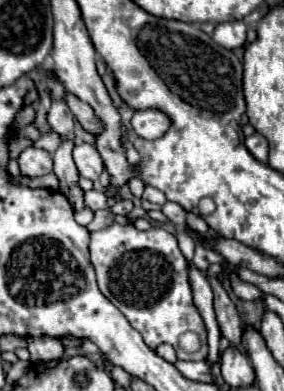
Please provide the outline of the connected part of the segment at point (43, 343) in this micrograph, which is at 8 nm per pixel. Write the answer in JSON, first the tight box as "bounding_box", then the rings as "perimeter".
{"bounding_box":[27,338,65,364],"perimeter":[[[27,338],[29,346],[27,350],[31,352],[31,362],[33,364],[43,364],[51,360],[61,360],[65,356],[65,346],[59,342],[59,338]]]}

